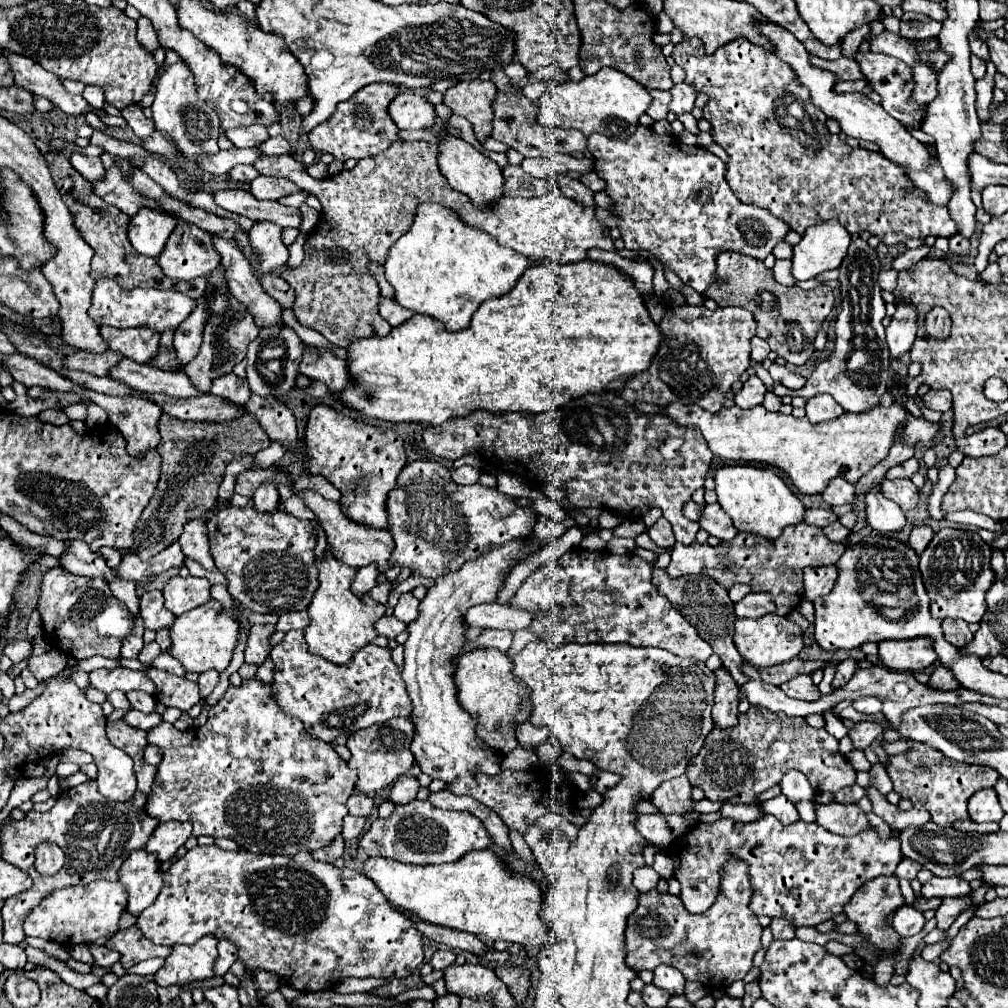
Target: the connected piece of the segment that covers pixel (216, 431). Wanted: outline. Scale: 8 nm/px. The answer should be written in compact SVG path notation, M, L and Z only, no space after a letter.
M162 414L158 430L162 440L156 450L162 456L162 476L150 504L136 522L132 546L132 554L138 554L142 562L176 542L186 522L200 518L214 506L224 470L232 460L238 460L244 454L252 456L270 446L270 438L262 426L258 426L258 420L252 414L220 424L182 422L178 418L170 418L170 414Z

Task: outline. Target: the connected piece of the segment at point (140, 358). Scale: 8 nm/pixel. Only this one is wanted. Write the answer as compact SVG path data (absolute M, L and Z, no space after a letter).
M102 326L100 334L110 350L118 350L122 356L134 362L150 362L154 350L160 346L160 334L150 328L112 328Z

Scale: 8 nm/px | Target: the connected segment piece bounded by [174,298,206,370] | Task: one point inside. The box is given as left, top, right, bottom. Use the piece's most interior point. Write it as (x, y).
(187, 339)

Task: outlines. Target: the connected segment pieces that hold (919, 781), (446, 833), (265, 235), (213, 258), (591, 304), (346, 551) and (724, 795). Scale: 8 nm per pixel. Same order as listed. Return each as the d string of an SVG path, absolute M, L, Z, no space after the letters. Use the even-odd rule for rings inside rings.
M910 742L910 750L906 754L890 756L886 762L886 772L892 780L894 792L898 792L902 798L908 798L914 808L928 810L930 820L938 826L950 828L954 828L954 822L970 818L966 810L970 796L986 786L992 786L1000 778L1000 774L988 766L966 766L954 762L924 742Z
M412 800L396 806L394 814L382 822L374 820L370 830L360 838L360 846L368 856L384 856L406 864L444 864L456 862L466 852L484 850L492 844L486 828L478 818L458 810L438 810L428 800Z
M256 222L248 234L250 248L258 258L258 272L262 274L280 272L288 262L288 250L282 244L280 232L282 226L276 226L272 222Z
M178 222L158 256L158 264L168 278L192 280L214 272L220 266L220 256L212 248L208 232L186 222Z
M582 260L576 264L548 262L548 264L538 264L538 266L526 268L526 272L518 278L516 286L508 294L504 294L502 298L486 300L474 312L470 326L466 330L446 332L438 320L434 320L430 316L414 314L410 318L410 322L404 322L402 326L392 328L392 332L384 338L362 338L362 340L354 342L348 348L348 370L352 376L352 386L348 390L344 390L342 394L338 394L336 398L342 400L344 404L348 404L350 408L360 410L362 414L366 414L370 418L380 418L380 420L388 420L388 422L422 422L422 424L432 424L432 426L438 426L452 416L466 416L472 410L488 410L492 414L502 414L502 412L510 412L510 410L512 412L540 414L540 412L560 408L566 402L580 398L588 392L592 392L592 394L604 392L604 390L618 392L622 388L622 382L626 382L626 378L632 378L634 374L640 374L642 370L646 370L646 366L650 366L652 356L656 354L660 342L662 342L662 334L660 334L658 326L652 322L652 318L644 306L644 298L634 288L634 282L630 276L626 276L620 270L616 270L614 266L608 266L602 262L590 262L590 260Z
M302 490L302 492L296 492L296 496L302 498L306 508L310 508L314 512L316 520L322 524L322 528L328 536L328 544L338 560L342 560L344 564L348 564L352 568L362 568L368 564L376 564L380 572L390 568L388 558L394 548L394 542L392 542L392 536L388 530L374 530L374 528L350 522L350 518L346 518L346 514L342 514L342 508L338 506L338 502L326 500L320 494L316 494L314 490Z
M750 706L746 714L738 714L738 724L730 730L714 726L700 754L690 760L684 774L710 802L756 804L758 796L776 786L790 768L804 772L816 792L838 792L852 786L856 776L856 770L838 752L838 740L826 728L812 728L798 716L780 718L768 710L758 710L758 706Z

